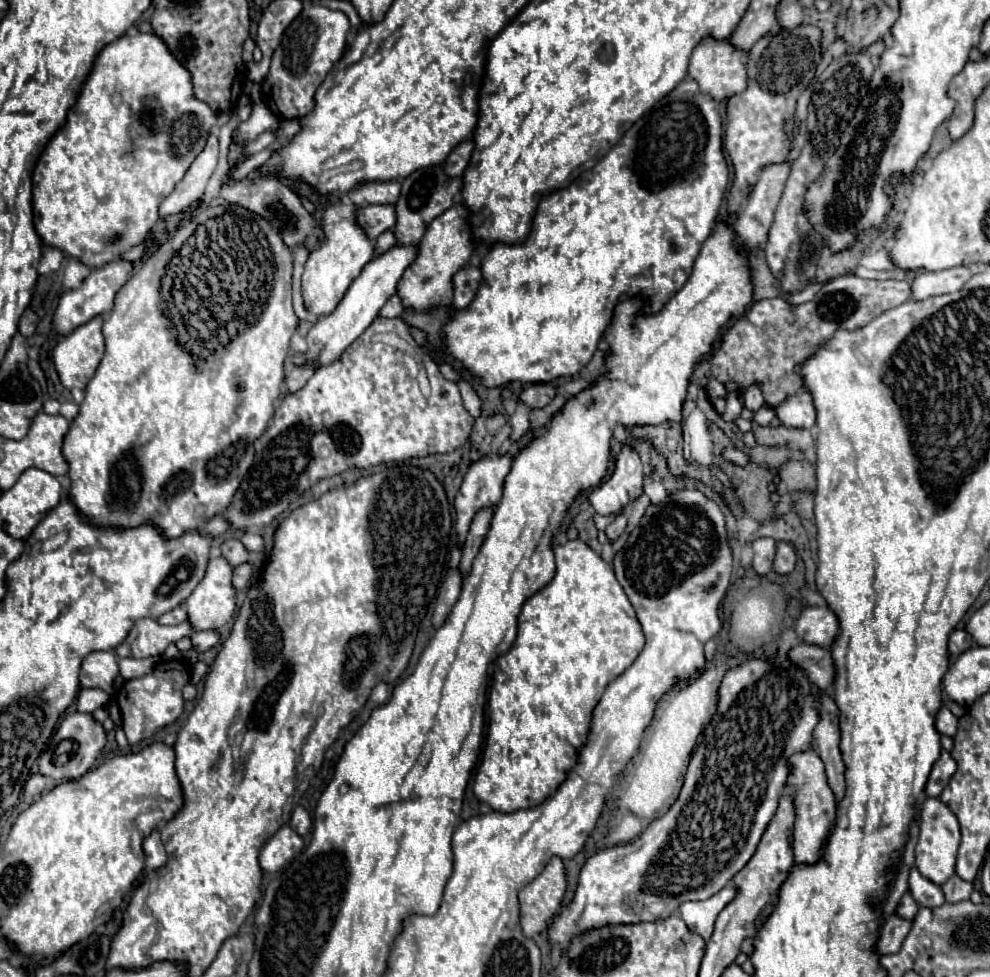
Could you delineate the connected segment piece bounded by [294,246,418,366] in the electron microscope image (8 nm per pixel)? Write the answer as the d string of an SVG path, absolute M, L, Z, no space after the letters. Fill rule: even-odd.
M396 246L396 248L390 248L384 254L378 254L376 258L372 258L362 268L360 276L352 282L352 286L348 288L348 292L344 294L344 298L340 300L336 310L328 316L318 318L318 322L310 328L310 332L306 336L308 352L296 356L294 362L304 364L306 360L316 360L320 366L334 362L342 354L342 350L346 350L346 346L350 346L366 330L366 326L370 326L370 322L378 316L380 308L386 304L386 300L396 294L396 288L398 288L398 282L400 282L404 270L416 258L418 258L418 246L410 246L410 248Z

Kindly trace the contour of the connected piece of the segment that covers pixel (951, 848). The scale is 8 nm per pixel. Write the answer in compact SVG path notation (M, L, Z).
M926 798L920 806L920 836L916 844L916 868L934 884L942 886L954 874L956 852L960 844L960 826L954 812L938 798Z

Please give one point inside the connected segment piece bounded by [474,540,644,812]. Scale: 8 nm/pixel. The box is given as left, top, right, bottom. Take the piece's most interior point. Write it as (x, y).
(579, 632)

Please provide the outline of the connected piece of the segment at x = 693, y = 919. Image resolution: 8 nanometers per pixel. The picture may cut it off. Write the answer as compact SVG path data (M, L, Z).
M730 884L724 890L720 890L718 894L710 896L708 900L700 900L700 902L684 902L678 912L682 916L682 920L686 922L686 926L700 934L704 940L708 940L714 932L714 920L720 914L720 910L736 896L736 888Z

